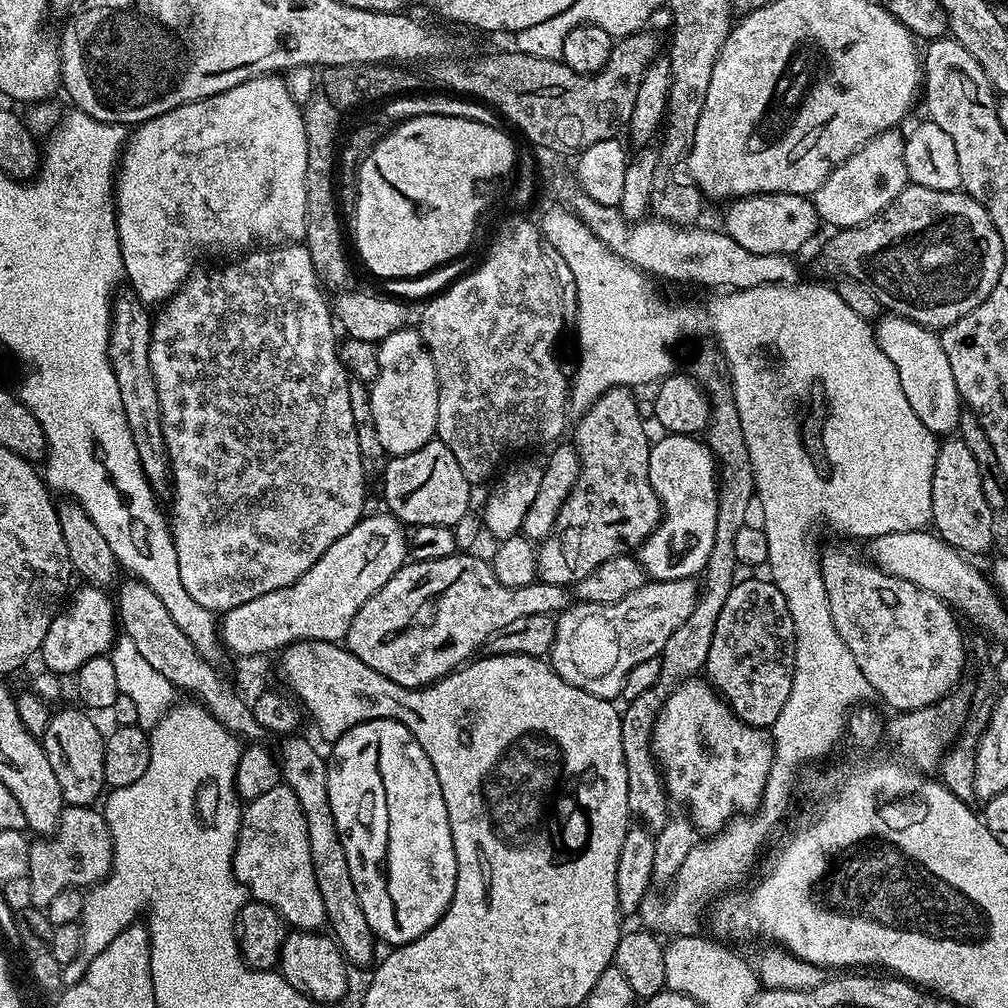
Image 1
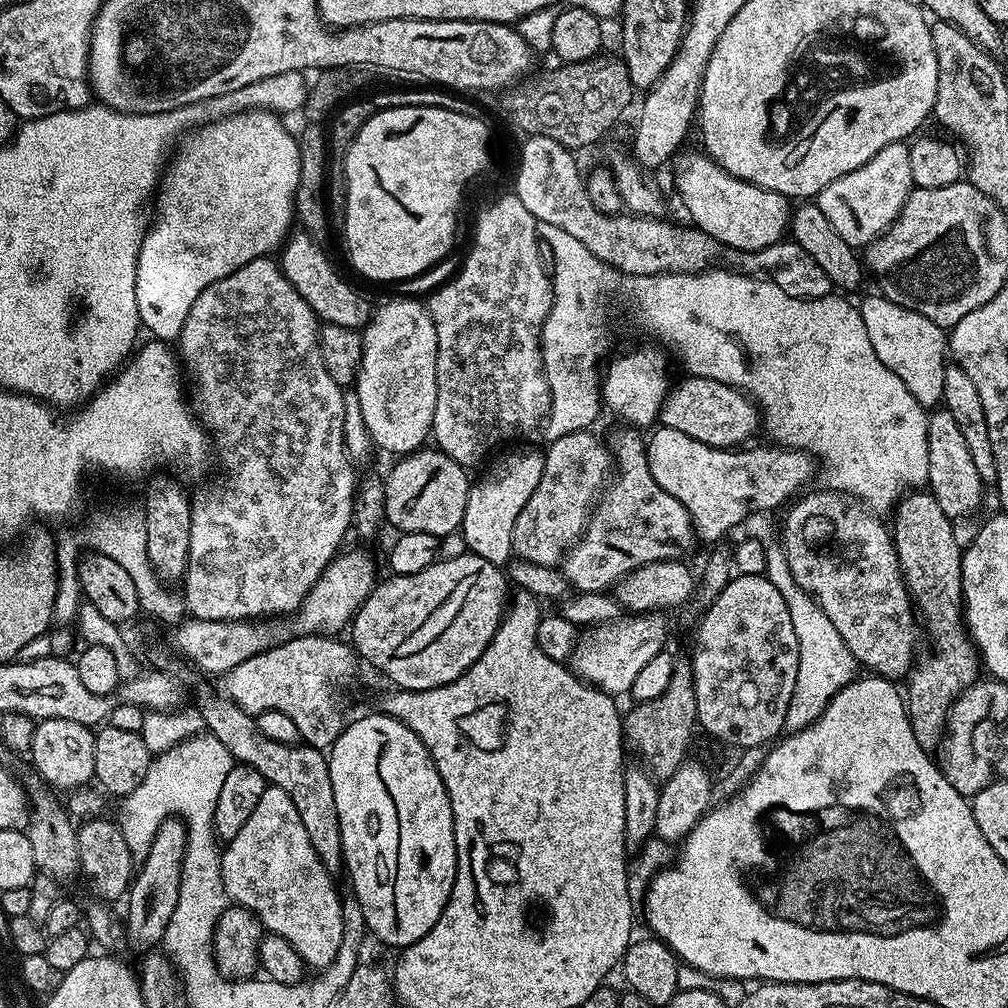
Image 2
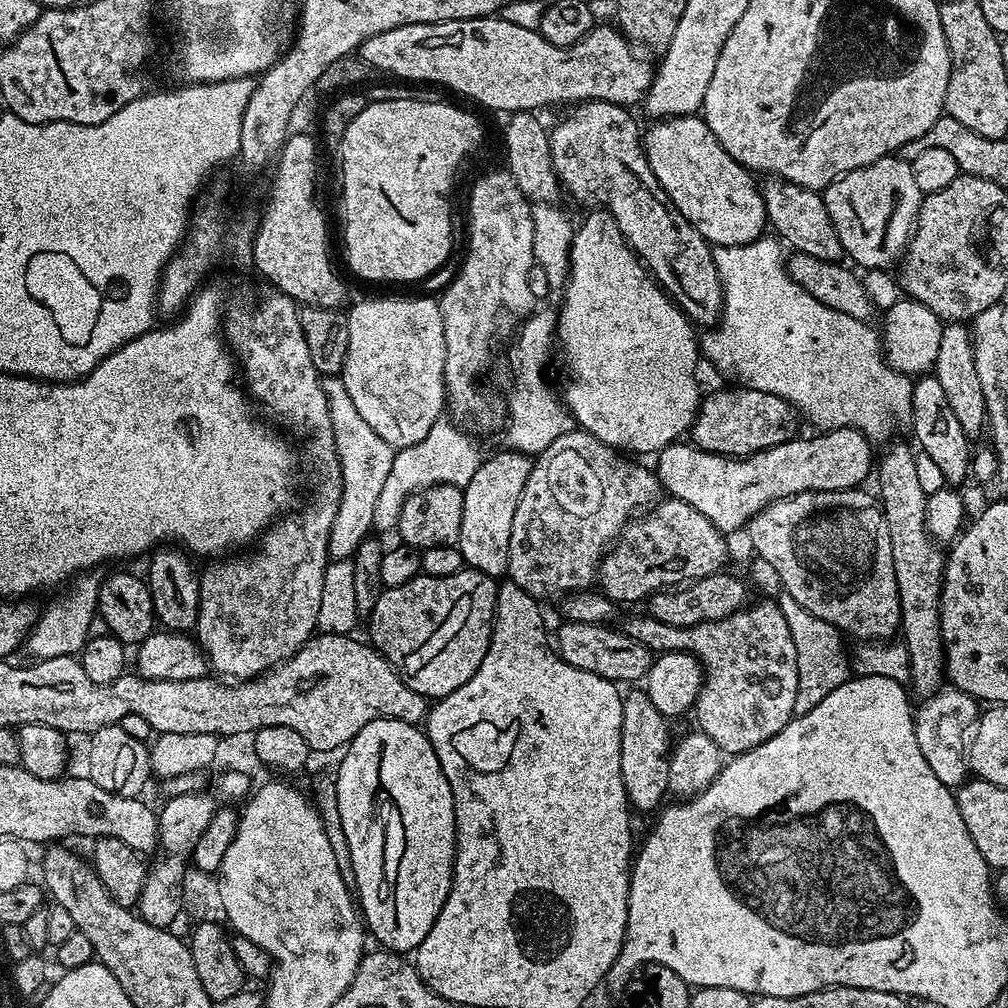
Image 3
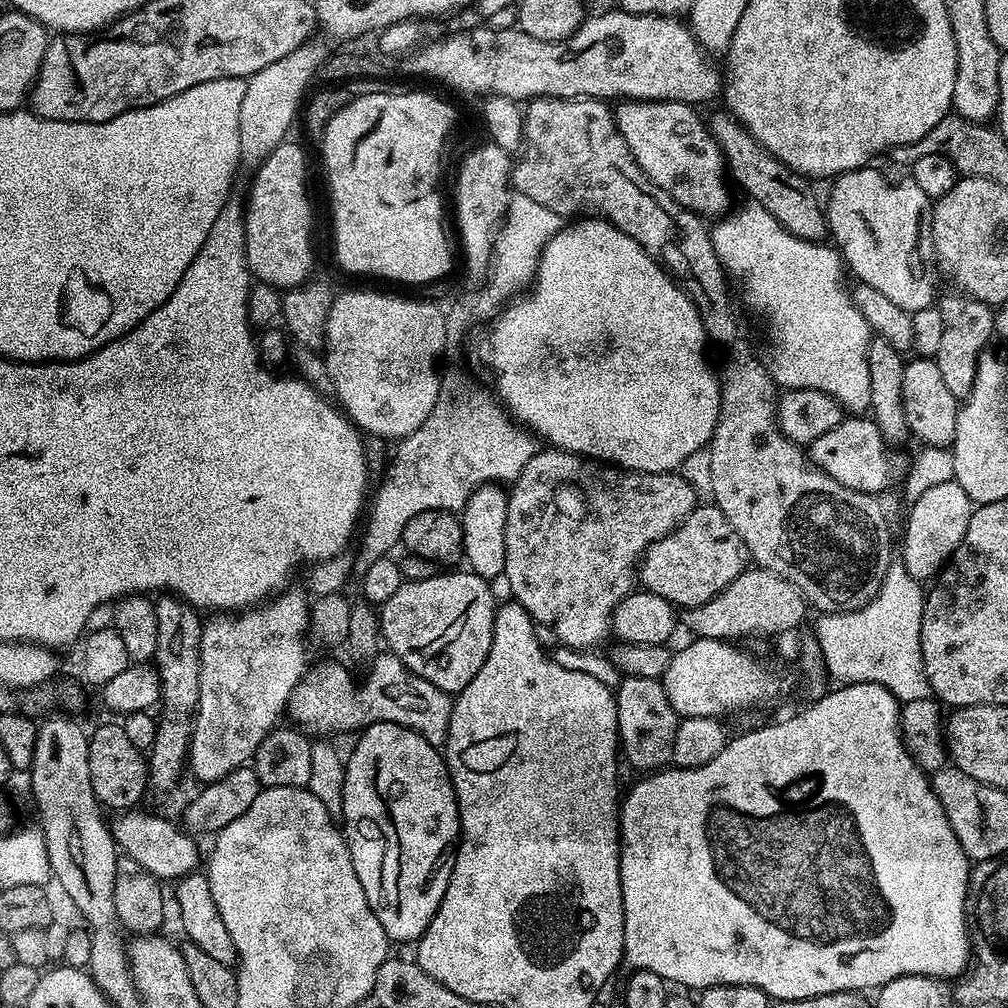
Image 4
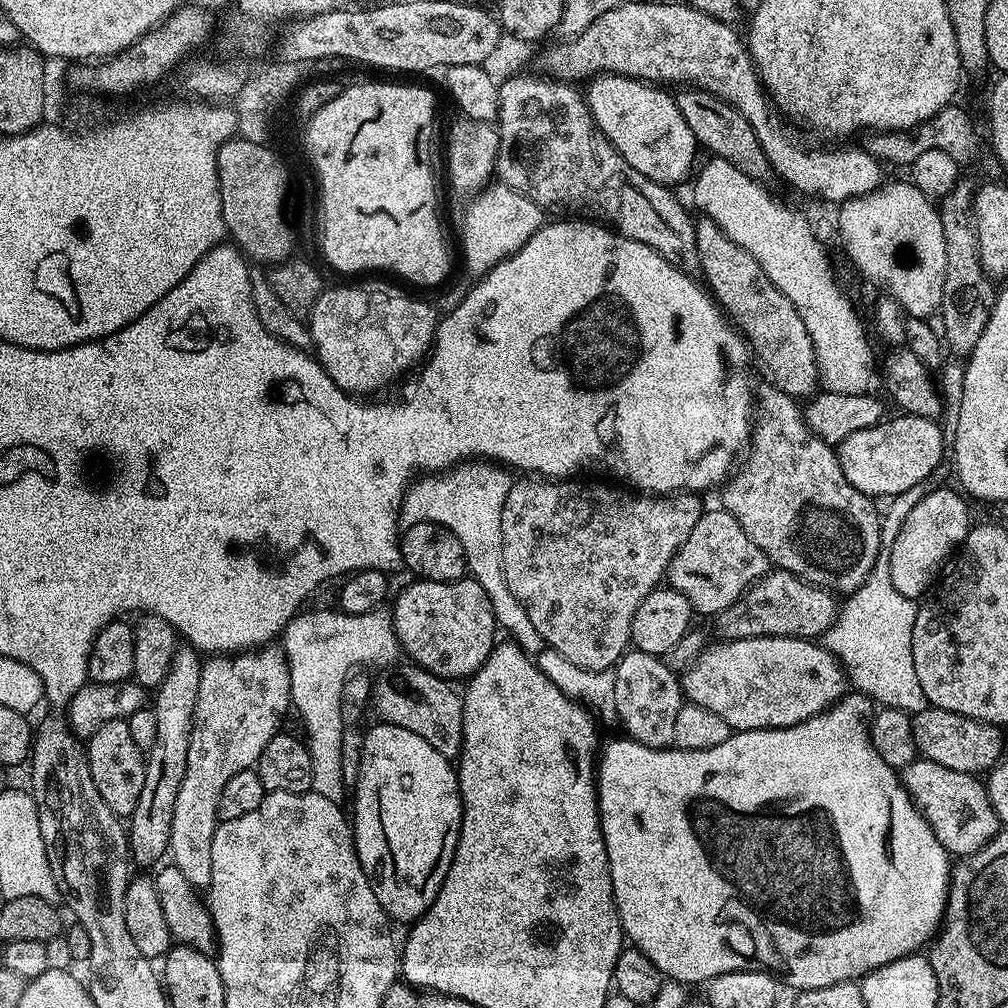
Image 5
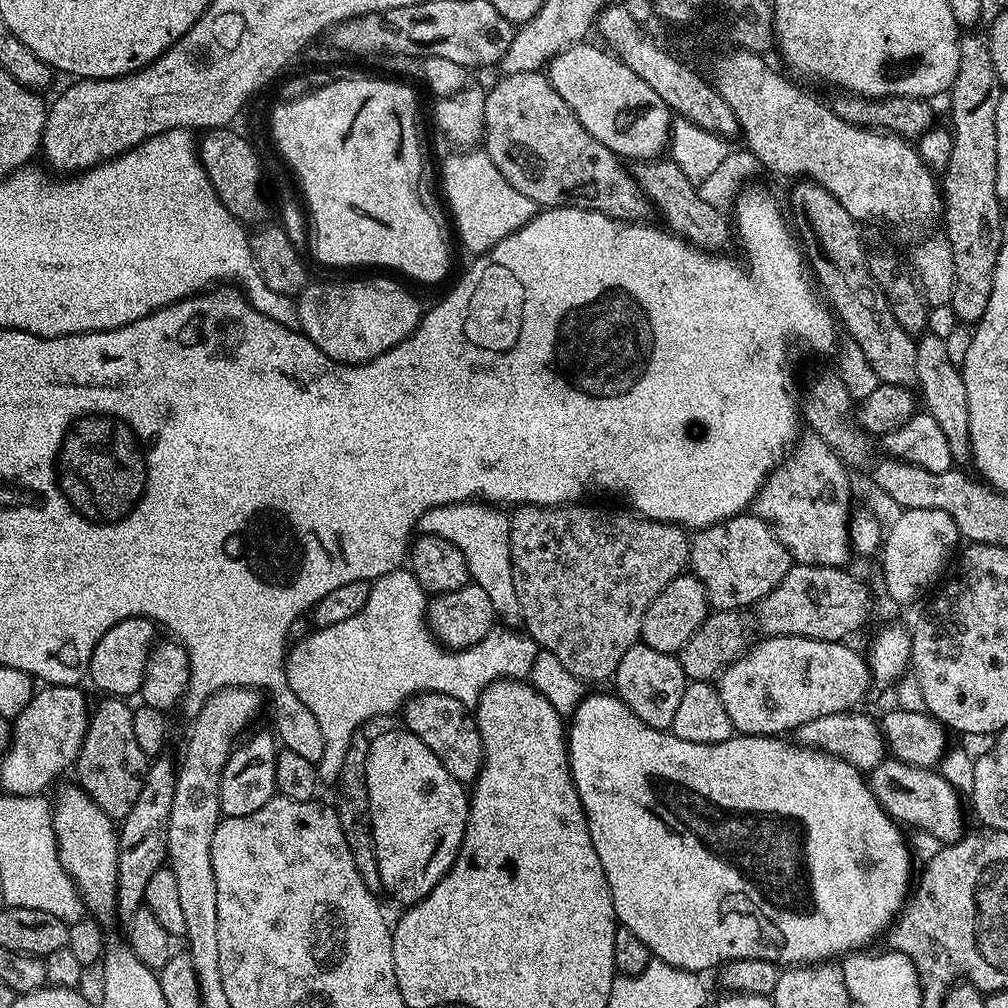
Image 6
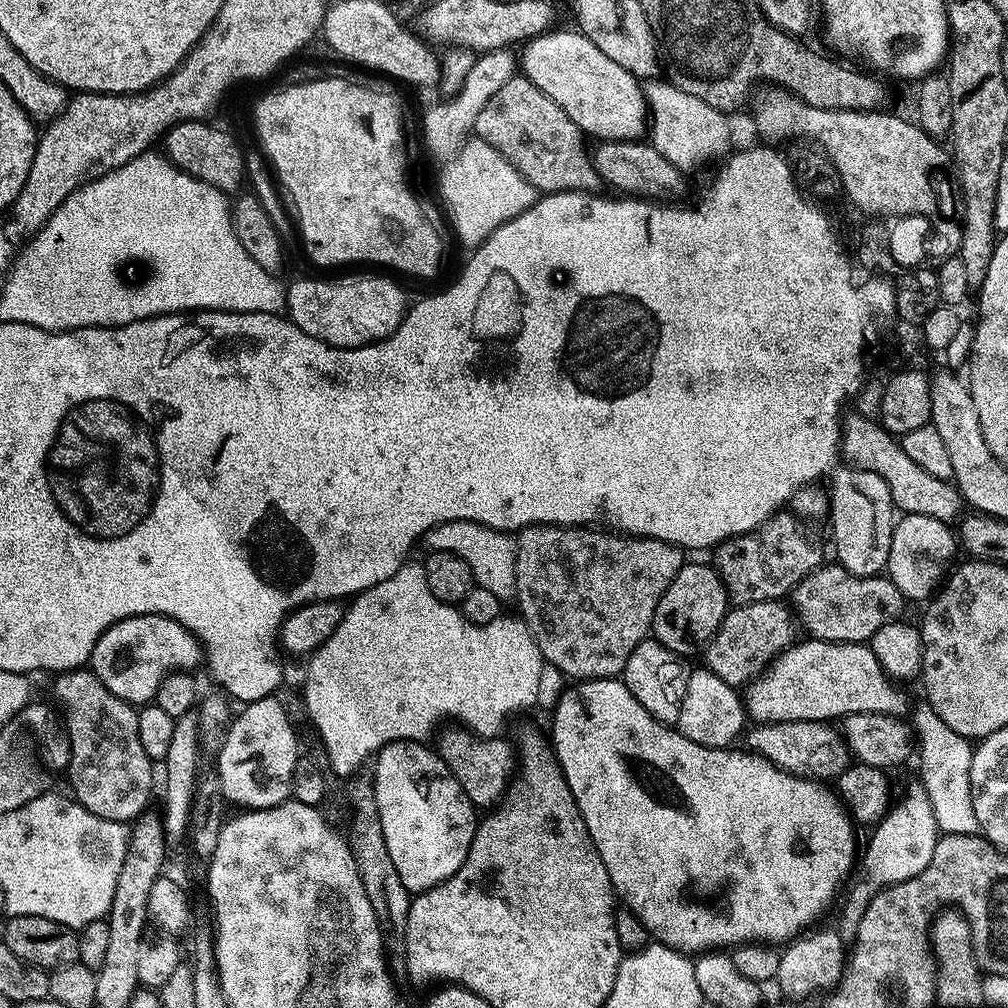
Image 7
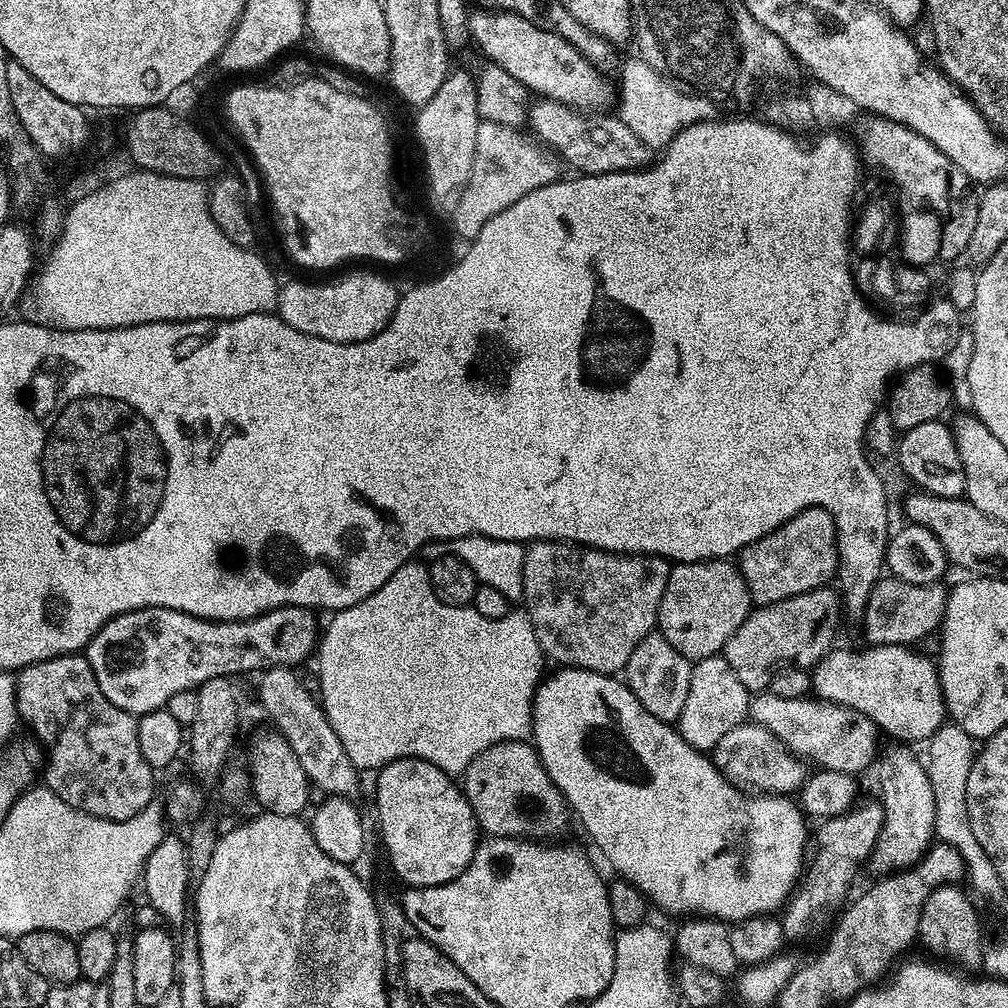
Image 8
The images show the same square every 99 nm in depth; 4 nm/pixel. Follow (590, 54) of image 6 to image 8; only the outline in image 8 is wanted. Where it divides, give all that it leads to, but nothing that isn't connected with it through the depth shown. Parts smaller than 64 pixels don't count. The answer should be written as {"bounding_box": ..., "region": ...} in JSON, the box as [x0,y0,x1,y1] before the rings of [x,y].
{"bounding_box":[468,10,614,112],"region":[[[476,10],[468,17],[468,26],[474,44],[488,55],[491,63],[502,66],[510,78],[518,78],[529,93],[545,100],[557,100],[582,112],[607,109],[614,100],[614,84],[603,76],[566,38],[534,26],[526,18],[513,12]]]}

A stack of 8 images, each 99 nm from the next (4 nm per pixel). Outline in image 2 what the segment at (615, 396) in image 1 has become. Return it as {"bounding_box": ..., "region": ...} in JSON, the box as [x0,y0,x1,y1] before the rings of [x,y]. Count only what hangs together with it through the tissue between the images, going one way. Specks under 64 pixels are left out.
{"bounding_box":[562,427,694,593],"region":[[[620,427],[624,428],[614,429],[612,437],[606,440],[615,467],[616,464],[620,467],[620,477],[612,485],[609,483],[603,489],[602,495],[595,501],[594,507],[591,509],[586,531],[568,549],[562,561],[564,579],[571,587],[573,584],[573,589],[576,592],[603,593],[605,590],[611,589],[616,581],[621,580],[627,572],[632,572],[635,568],[641,568],[659,560],[675,560],[683,557],[683,552],[691,546],[692,540],[694,541],[692,519],[686,506],[682,506],[682,502],[678,502],[678,498],[674,498],[674,494],[666,494],[666,490],[662,490],[662,486],[658,486],[658,482],[654,482],[654,474],[650,474],[648,445],[645,437],[643,435],[640,437],[636,433],[639,431],[635,427]]]}

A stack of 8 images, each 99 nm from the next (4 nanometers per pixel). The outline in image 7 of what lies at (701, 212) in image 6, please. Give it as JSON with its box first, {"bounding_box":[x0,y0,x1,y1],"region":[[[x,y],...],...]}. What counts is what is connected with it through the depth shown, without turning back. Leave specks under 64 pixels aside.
{"bounding_box":[591,140,685,198],"region":[[[606,140],[591,149],[592,164],[598,170],[601,181],[620,194],[634,198],[676,198],[684,188],[685,173],[662,158],[654,146],[639,140]]]}

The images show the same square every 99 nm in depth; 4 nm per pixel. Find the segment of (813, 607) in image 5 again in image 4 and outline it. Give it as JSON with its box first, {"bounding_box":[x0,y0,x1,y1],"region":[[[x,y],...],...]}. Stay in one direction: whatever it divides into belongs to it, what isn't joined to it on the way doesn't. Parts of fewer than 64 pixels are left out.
{"bounding_box":[682,566,810,642],"region":[[[749,566],[744,569],[724,592],[718,593],[702,606],[683,609],[682,624],[696,638],[740,642],[743,636],[780,636],[792,632],[810,612],[803,594],[786,578],[774,574],[769,568]]]}

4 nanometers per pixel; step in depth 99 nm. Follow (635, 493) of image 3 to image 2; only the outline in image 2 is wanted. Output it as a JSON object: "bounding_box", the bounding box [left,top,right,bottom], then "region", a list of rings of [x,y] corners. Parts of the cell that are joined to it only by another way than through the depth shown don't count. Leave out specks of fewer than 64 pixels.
{"bounding_box":[512,430,610,565],"region":[[[588,430],[566,434],[547,445],[542,478],[513,528],[512,552],[519,559],[559,565],[585,531],[590,509],[605,483],[608,464],[610,468],[609,449],[592,434]]]}

